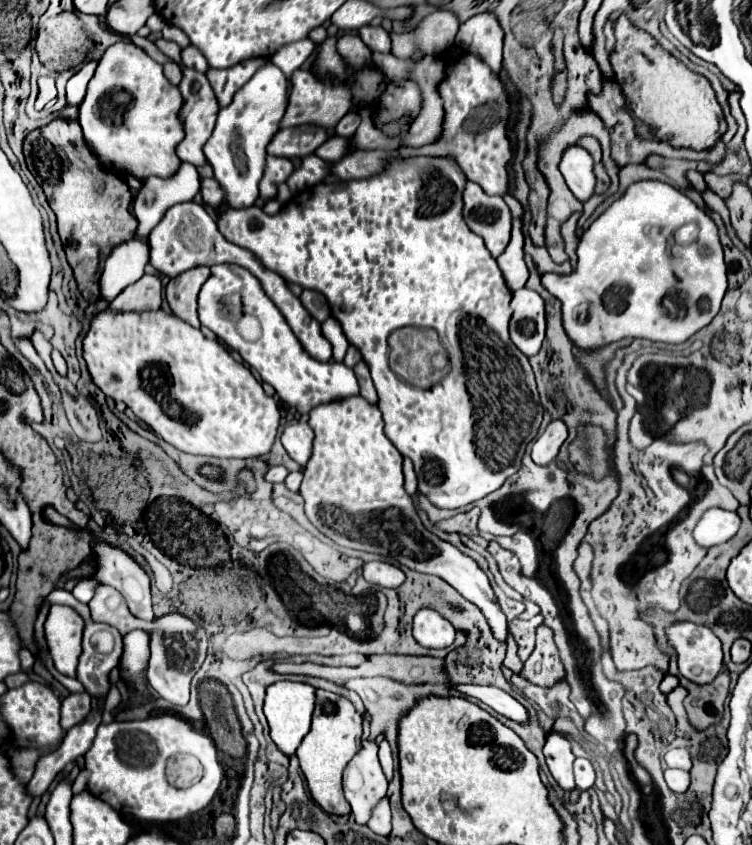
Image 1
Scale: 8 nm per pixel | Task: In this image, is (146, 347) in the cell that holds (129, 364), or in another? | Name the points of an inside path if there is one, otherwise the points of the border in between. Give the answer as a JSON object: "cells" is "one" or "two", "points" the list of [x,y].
{"cells":"one","points":[[137,356]]}

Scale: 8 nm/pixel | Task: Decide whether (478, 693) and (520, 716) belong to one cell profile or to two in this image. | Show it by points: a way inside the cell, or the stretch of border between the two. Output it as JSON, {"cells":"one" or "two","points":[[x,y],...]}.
{"cells":"one","points":[[499,700]]}

